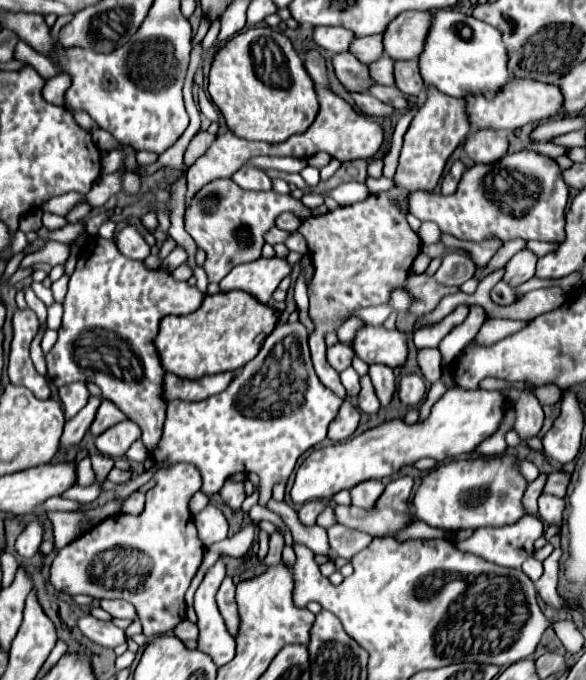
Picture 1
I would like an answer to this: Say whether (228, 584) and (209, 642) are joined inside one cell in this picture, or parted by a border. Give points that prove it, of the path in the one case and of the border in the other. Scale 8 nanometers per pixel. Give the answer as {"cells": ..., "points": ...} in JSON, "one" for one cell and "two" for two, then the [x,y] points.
{"cells":"two","points":[[227,576],[222,581],[215,598],[220,615],[222,615],[226,624],[226,629],[235,638]]}

